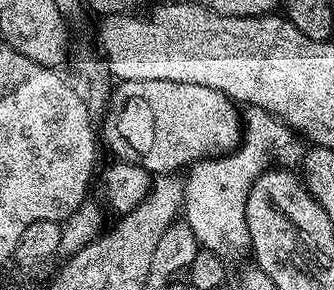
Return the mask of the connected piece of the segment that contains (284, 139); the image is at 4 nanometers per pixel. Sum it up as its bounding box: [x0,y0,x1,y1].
[181,108,305,259]

